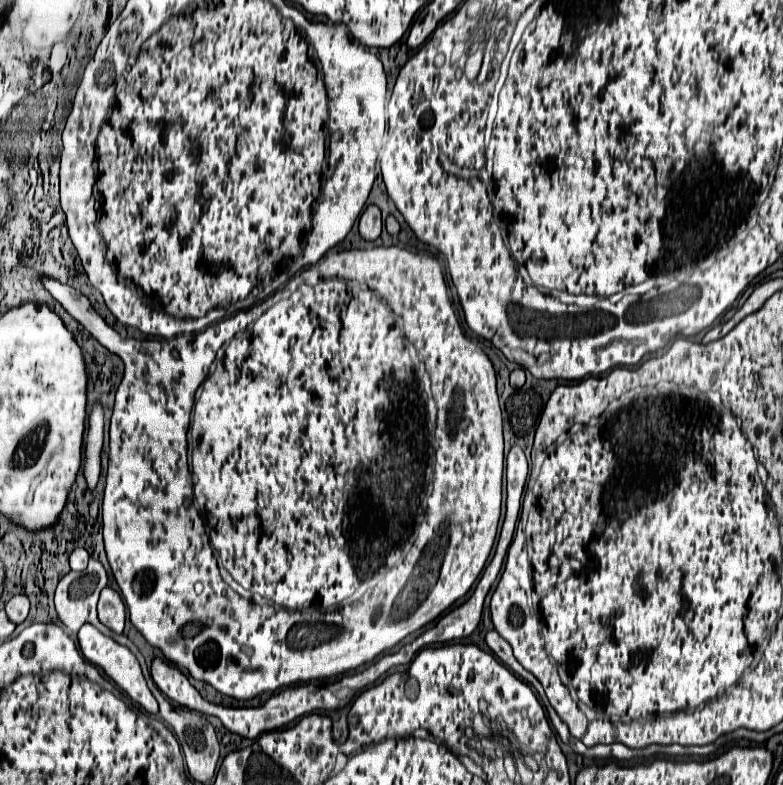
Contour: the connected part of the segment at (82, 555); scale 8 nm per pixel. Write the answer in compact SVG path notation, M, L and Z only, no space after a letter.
M76 548L70 554L70 568L76 572L82 572L88 566L88 560L90 560L90 554L84 548Z

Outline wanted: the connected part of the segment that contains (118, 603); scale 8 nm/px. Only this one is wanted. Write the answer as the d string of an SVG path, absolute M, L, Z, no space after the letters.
M104 588L98 600L98 618L100 622L116 634L122 634L126 620L126 606L120 594L112 588Z

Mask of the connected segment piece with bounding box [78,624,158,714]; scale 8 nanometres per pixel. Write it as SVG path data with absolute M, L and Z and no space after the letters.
M84 624L84 626L80 628L80 632L78 632L78 644L80 644L80 650L82 650L84 658L86 658L90 664L102 668L102 670L104 670L134 702L138 702L148 714L158 714L158 702L156 702L156 698L152 696L152 692L148 690L148 686L146 686L146 680L144 680L144 676L142 676L142 670L140 670L140 664L138 664L138 660L136 660L136 656L134 656L126 646L116 644L112 638L104 636L102 632L98 632L92 624Z

